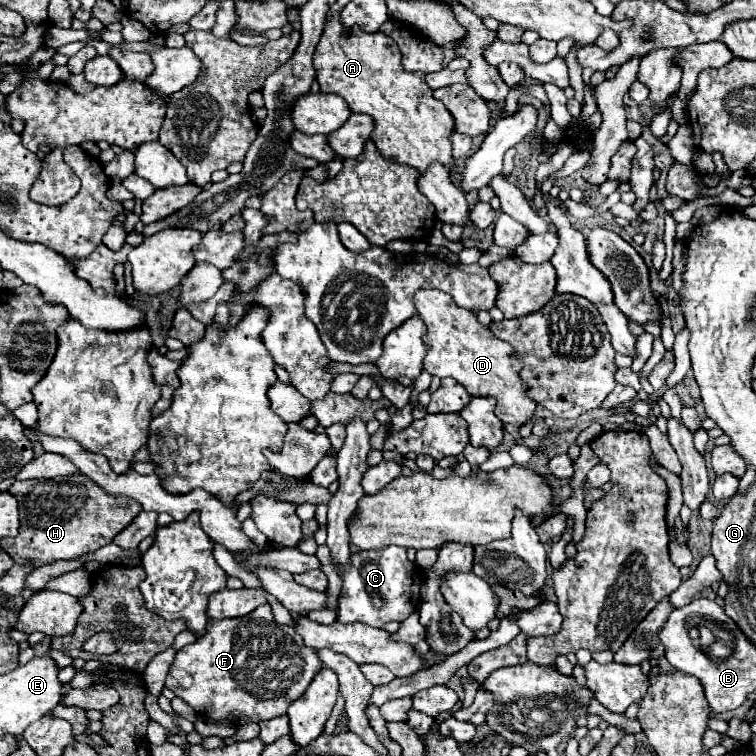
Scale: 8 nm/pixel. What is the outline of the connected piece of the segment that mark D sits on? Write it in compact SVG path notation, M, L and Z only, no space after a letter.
M418 290L414 294L414 302L418 316L428 328L428 334L424 336L424 344L428 346L424 368L438 378L452 376L472 396L494 396L498 400L496 416L504 424L528 424L534 416L536 404L528 396L524 380L518 376L522 362L512 356L514 348L494 338L492 332L476 320L474 312L466 312L466 308L456 306L454 300L440 290Z

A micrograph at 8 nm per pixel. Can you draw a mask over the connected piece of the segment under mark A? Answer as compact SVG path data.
M336 14L330 22L324 26L322 40L314 52L314 68L316 68L316 80L320 84L322 92L338 94L346 100L350 112L368 114L374 118L374 132L372 138L378 146L378 150L386 158L394 158L402 164L414 166L416 170L426 170L432 162L442 162L448 168L454 166L452 148L450 148L450 134L454 132L454 118L446 110L446 106L432 96L432 90L426 84L426 74L422 72L408 72L402 68L402 54L396 46L396 42L382 34L382 32L366 33L359 26L354 26L350 34L342 36L344 26L340 22L340 14Z

